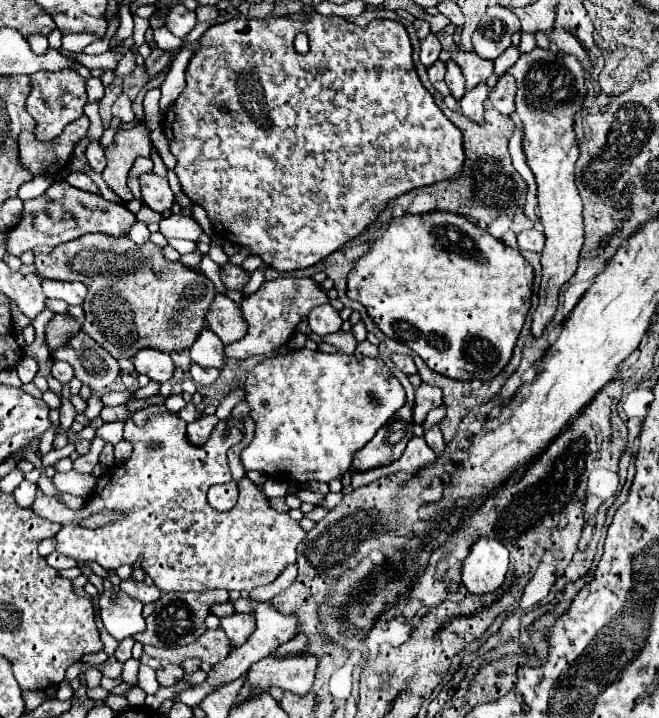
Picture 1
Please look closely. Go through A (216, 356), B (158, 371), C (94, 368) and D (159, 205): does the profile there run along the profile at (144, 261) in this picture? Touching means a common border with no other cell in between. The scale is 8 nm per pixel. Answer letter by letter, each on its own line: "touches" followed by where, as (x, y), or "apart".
A: touches (198, 337)
B: touches (150, 348)
C: touches (99, 344)
D: apart

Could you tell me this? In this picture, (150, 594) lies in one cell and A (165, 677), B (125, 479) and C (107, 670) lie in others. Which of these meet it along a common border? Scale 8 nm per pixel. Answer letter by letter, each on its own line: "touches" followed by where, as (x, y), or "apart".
A: apart
B: touches (158, 588)
C: apart

